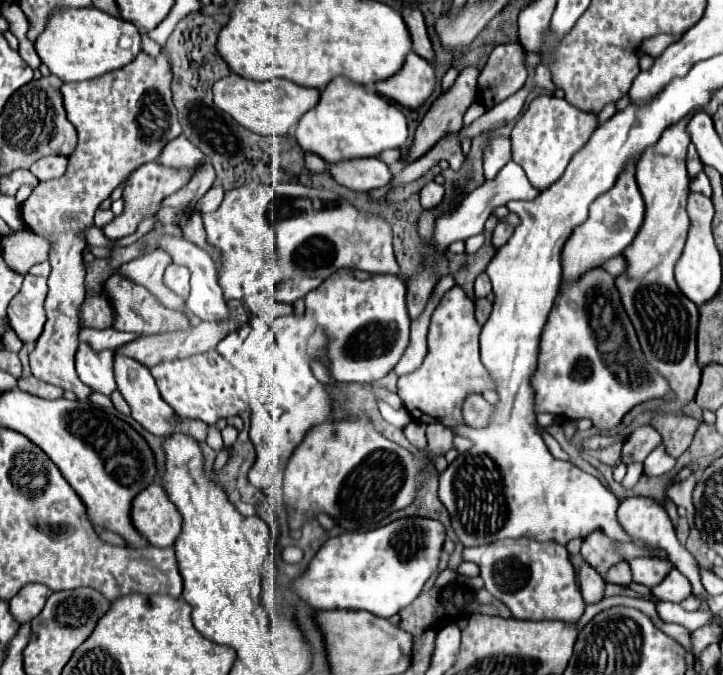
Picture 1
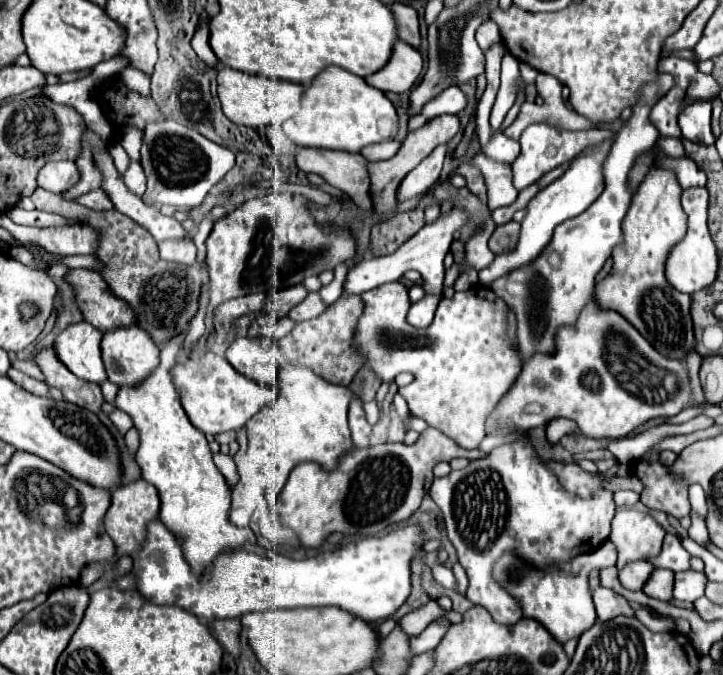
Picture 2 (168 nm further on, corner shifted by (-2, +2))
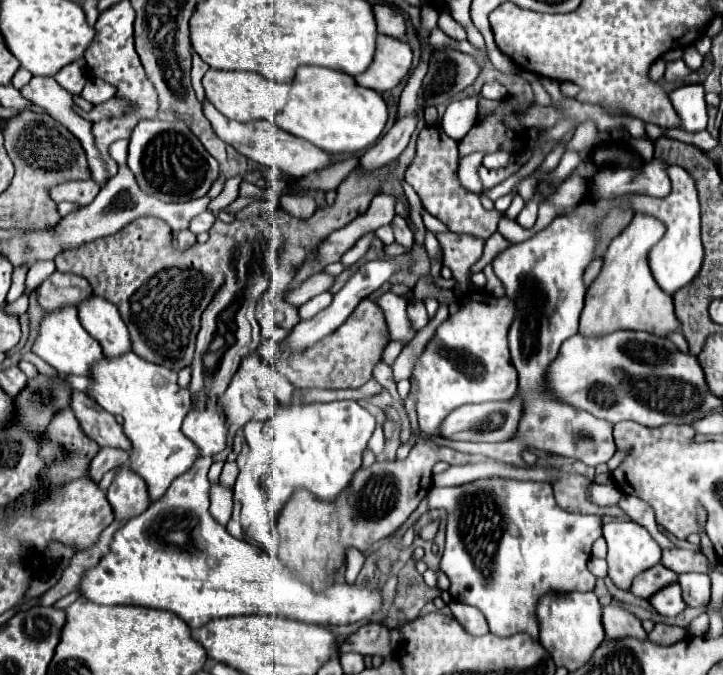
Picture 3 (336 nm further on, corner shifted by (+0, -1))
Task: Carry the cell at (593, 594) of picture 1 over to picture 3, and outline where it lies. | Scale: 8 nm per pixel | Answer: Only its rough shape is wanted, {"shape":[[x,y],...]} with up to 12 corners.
{"shape":[[606,605],[608,639],[646,639],[642,623],[620,607]]}

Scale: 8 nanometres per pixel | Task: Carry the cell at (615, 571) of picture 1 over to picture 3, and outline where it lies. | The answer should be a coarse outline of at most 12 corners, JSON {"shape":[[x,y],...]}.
{"shape":[[658,563],[634,579],[630,591],[650,599],[678,575]]}

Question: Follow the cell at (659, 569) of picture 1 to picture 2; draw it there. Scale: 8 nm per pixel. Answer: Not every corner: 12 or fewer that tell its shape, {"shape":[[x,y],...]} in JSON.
{"shape":[[654,568],[642,590],[650,598],[672,600],[674,572]]}

